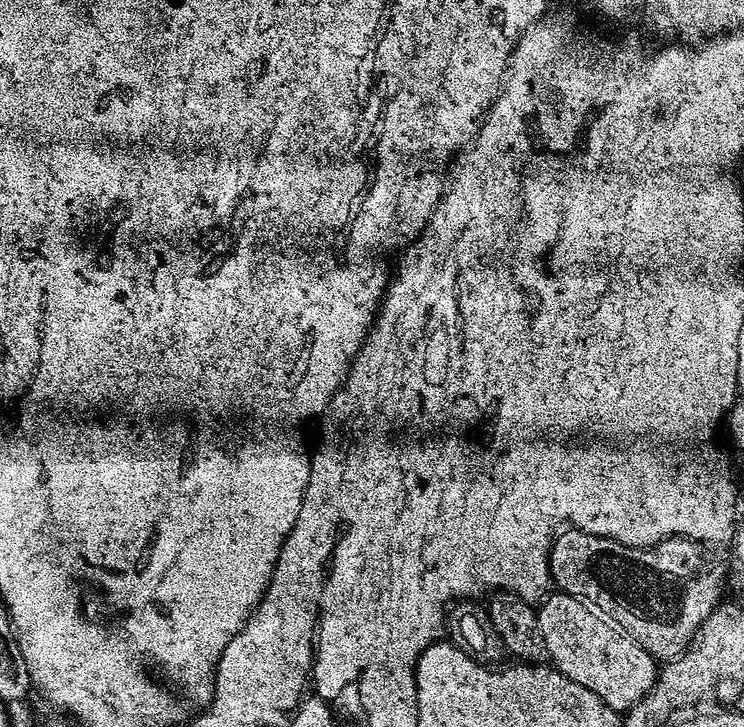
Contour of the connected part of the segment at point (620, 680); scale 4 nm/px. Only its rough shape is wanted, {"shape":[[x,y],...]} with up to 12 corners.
{"shape":[[580,597],[536,621],[556,671],[627,710],[657,661]]}

